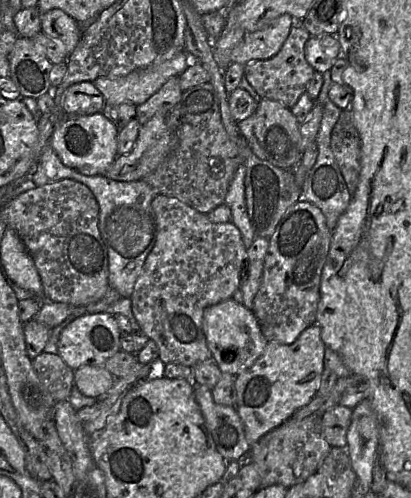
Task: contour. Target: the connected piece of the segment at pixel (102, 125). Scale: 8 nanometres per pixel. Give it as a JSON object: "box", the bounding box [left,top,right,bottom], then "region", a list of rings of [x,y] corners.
{"box":[50,112,118,176],"region":[[[100,112],[82,116],[64,115],[53,131],[50,145],[66,167],[87,176],[103,175],[118,156],[118,132],[117,127]]]}

